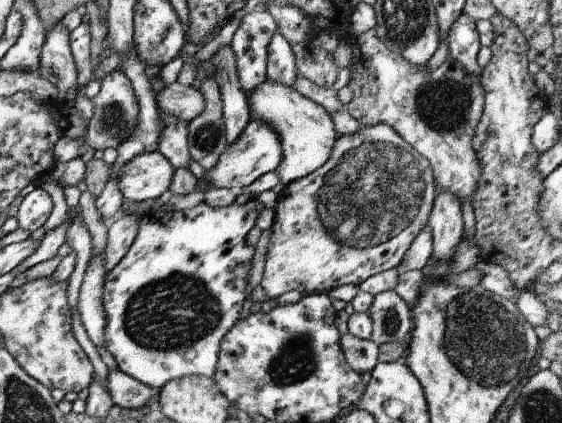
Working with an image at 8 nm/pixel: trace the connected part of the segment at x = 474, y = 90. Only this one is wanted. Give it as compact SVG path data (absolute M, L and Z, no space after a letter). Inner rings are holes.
M375 28L352 38L350 47L353 57L348 66L351 78L347 86L354 96L346 108L352 118L362 127L378 123L389 124L410 146L430 161L438 193L441 190L449 190L459 198L461 204L465 200L471 202L471 194L475 193L481 175L479 158L471 146L485 103L484 89L479 81L470 76L462 64L452 57L447 58L440 68L433 71L427 66L418 67L410 64L405 58L392 52L378 38Z

